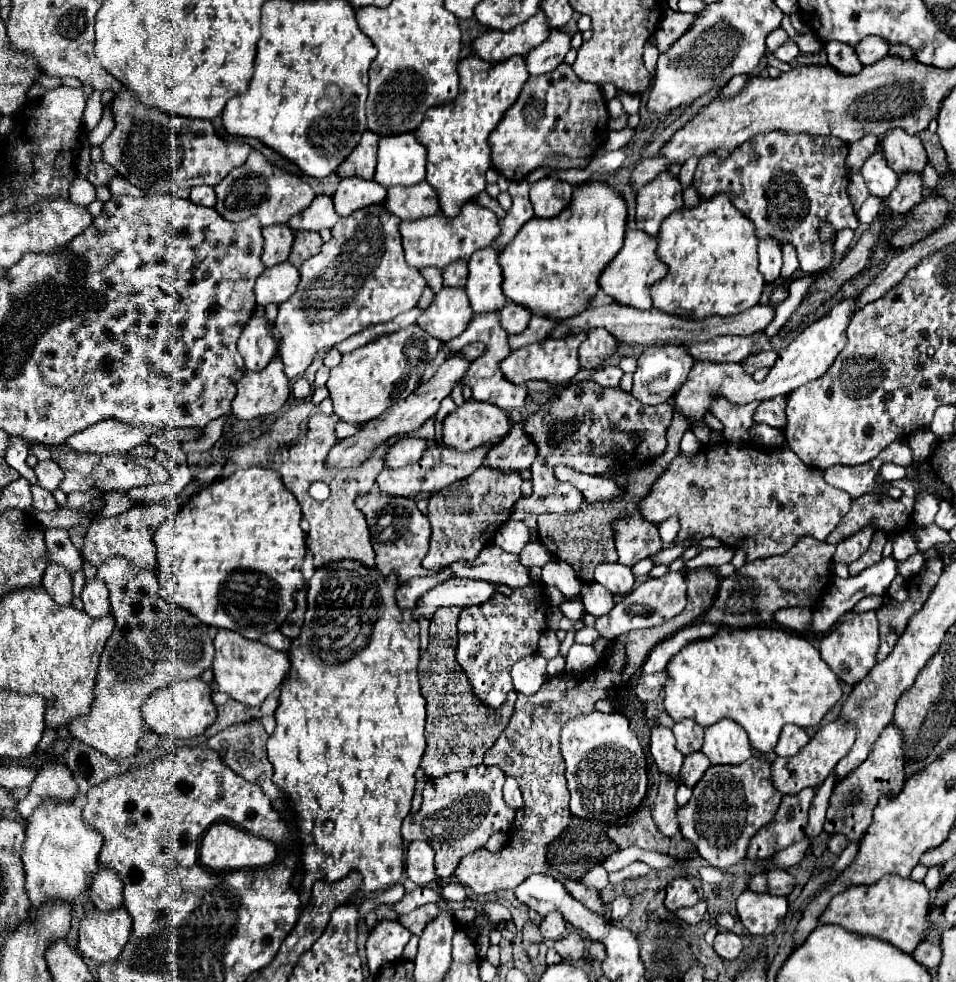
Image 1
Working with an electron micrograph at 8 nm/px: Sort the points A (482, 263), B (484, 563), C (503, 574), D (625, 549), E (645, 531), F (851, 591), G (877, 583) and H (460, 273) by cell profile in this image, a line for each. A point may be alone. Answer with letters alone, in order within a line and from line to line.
A
B C
D E
F G
H

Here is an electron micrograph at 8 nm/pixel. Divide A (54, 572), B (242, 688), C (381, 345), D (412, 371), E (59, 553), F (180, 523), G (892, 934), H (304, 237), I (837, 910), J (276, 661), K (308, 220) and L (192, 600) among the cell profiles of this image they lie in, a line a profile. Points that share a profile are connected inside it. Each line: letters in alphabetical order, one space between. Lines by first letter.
A
B J
C D
E
F L
G I
H
K

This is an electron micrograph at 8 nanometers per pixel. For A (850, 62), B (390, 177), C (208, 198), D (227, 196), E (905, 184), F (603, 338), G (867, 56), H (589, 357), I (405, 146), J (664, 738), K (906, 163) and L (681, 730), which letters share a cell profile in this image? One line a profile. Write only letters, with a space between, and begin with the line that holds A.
A
B I
C
D
E
F H
G
J
K
L

